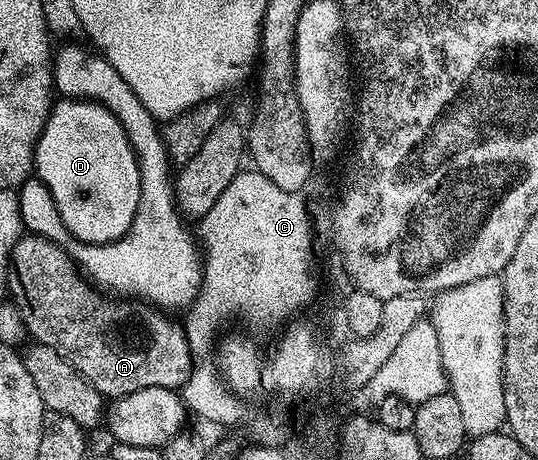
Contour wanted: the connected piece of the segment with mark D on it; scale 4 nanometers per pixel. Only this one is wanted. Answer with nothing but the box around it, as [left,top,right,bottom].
[33,99,141,244]

